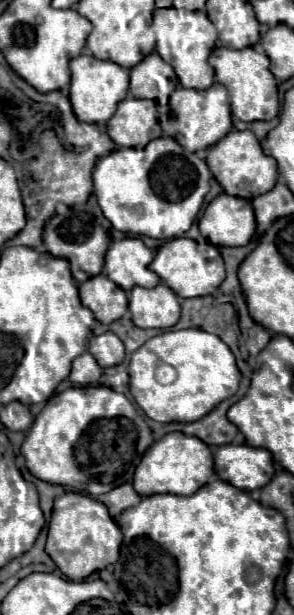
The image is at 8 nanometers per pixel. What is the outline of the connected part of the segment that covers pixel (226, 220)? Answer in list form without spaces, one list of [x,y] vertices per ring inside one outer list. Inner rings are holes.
[[[219,194],[205,208],[199,230],[215,246],[245,246],[255,232],[251,202]]]

